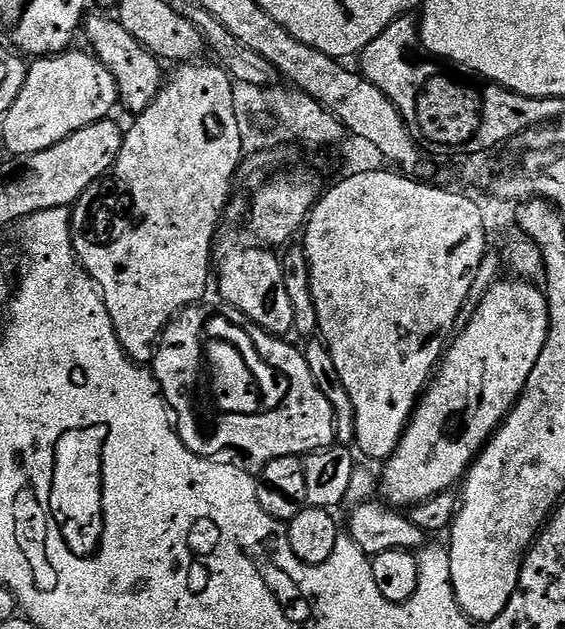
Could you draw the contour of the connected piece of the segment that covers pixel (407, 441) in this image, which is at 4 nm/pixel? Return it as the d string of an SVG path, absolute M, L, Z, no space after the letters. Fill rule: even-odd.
M527 280L515 281L519 282L493 283L484 292L475 315L467 322L467 327L463 331L460 329L446 347L397 448L382 467L383 494L392 507L410 508L438 494L448 493L452 489L451 485L455 481L456 485L470 470L471 463L478 458L483 447L494 436L507 413L514 408L515 402L523 394L529 372L533 372L533 364L537 364L537 356L541 356L541 348L545 348L549 332L549 312L544 291L538 285L535 287L535 284Z

